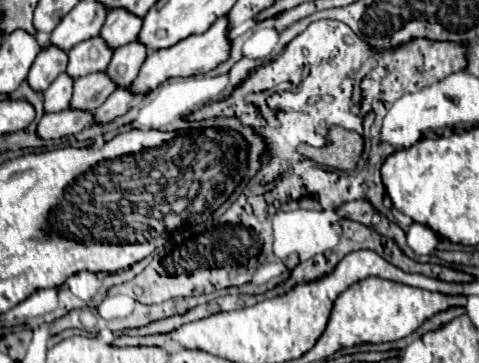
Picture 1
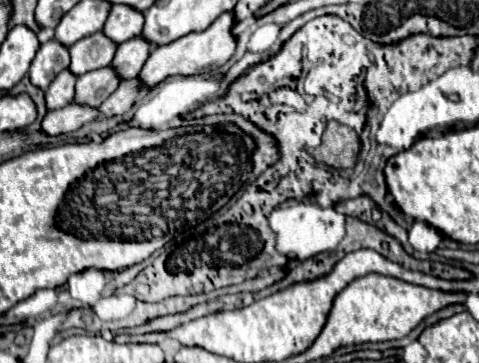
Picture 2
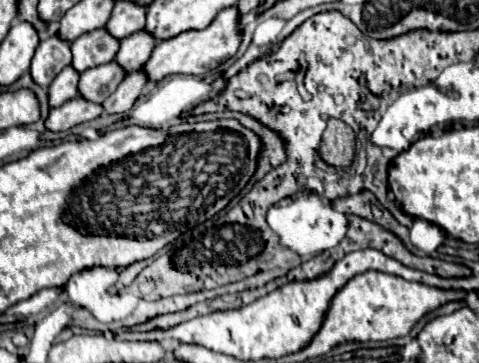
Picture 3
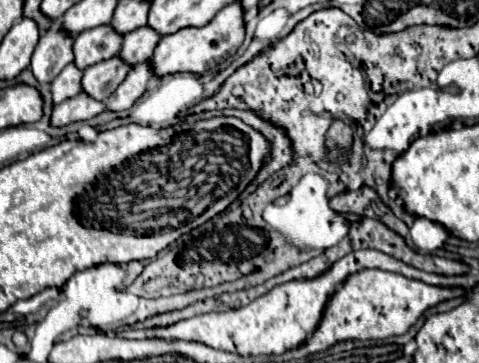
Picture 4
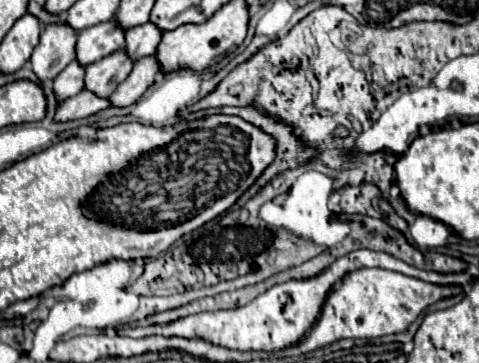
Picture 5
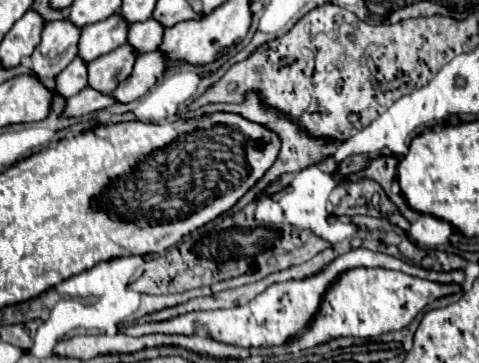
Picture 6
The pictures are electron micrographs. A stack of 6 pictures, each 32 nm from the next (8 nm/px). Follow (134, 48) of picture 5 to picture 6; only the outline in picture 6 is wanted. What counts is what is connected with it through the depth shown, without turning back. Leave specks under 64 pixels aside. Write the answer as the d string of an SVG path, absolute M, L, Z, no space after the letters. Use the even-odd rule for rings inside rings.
M146 20L144 24L132 24L132 28L128 28L128 44L134 48L136 54L146 54L146 52L154 52L160 46L162 40L162 32L164 28L160 28L160 24L156 24L156 20Z

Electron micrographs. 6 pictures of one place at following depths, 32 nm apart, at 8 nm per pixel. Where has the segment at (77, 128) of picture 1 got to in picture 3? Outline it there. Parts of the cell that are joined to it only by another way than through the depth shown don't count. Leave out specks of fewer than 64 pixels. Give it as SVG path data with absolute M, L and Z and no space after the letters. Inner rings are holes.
M74 98L68 104L50 110L48 118L44 120L44 126L50 132L62 132L62 130L70 130L82 122L94 120L100 114L102 112L100 112L98 104L84 104L84 100Z

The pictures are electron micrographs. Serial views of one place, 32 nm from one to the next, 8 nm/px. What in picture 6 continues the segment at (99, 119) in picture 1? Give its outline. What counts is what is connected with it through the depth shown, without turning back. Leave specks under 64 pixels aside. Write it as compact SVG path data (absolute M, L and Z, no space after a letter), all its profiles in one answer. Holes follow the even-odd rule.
M160 50L138 56L132 74L124 82L118 84L118 88L112 92L112 98L120 104L134 102L136 98L144 96L156 84L156 78L164 70L166 70L166 64L164 64L164 58L162 58Z

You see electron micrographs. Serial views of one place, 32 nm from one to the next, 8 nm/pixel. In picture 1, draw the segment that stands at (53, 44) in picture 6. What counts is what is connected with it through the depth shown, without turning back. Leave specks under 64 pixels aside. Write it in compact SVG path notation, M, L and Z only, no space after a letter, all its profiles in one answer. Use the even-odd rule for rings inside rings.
M48 48L48 52L40 52L36 56L30 74L28 74L28 84L34 92L44 92L66 68L68 64L68 54L60 52L60 48Z

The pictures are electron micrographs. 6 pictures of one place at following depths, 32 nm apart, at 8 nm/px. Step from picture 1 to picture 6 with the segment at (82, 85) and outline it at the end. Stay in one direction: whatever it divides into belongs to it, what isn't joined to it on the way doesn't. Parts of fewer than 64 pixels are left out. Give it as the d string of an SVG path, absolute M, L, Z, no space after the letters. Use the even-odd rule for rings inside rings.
M128 44L116 48L116 52L108 52L108 56L100 56L100 60L88 64L88 86L100 94L112 94L130 76L134 60L136 52Z

